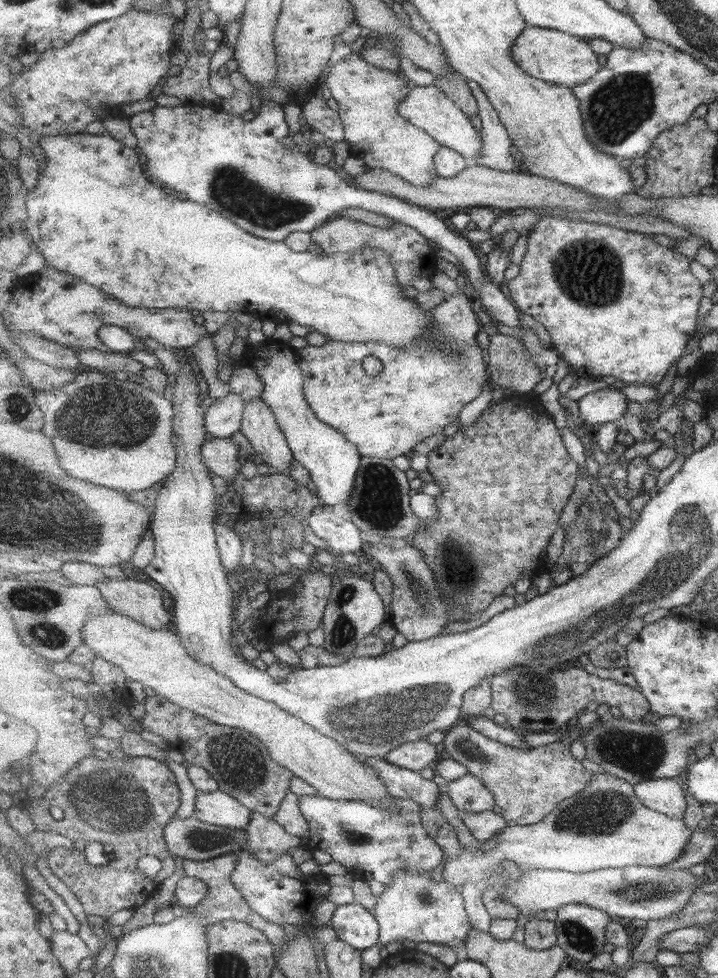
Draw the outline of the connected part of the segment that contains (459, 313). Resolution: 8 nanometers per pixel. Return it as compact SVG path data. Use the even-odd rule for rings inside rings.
M439 248L435 255L457 266L459 276L454 278L457 293L429 312L431 314L429 339L425 337L425 341L421 341L419 345L403 348L391 348L385 343L375 341L343 343L327 340L321 347L307 345L305 348L296 350L305 380L305 396L313 412L316 412L325 424L343 432L345 437L357 446L363 457L393 460L397 456L414 455L417 444L421 444L425 438L443 433L449 424L455 424L461 411L472 403L487 385L487 355L478 342L482 325L478 314L473 312L473 306L471 306L473 297L469 293L471 284L467 280L467 273L461 262L448 250ZM367 356L377 357L384 366L378 376L369 376L365 372L363 358Z

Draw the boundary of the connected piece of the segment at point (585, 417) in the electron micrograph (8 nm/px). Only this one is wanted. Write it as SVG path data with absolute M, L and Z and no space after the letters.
M606 387L585 395L578 401L580 420L600 427L606 422L618 421L627 414L627 395L622 389Z

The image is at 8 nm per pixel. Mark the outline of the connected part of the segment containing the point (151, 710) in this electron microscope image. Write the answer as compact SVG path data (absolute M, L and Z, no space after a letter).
M153 695L145 702L146 713L140 720L139 729L154 732L161 735L170 744L170 748L180 751L189 765L197 765L206 768L219 783L220 790L239 800L253 812L259 812L263 816L275 818L285 798L291 790L294 774L286 766L279 764L265 744L255 735L239 727L226 727L209 720L209 717L198 715L196 712L183 708L181 705L171 702L166 696Z

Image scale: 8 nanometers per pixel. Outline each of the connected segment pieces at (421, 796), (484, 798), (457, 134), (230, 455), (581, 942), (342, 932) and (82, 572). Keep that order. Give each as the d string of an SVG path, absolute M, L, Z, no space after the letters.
M355 754L357 758L372 769L375 769L385 783L391 798L411 800L425 808L435 808L441 798L442 788L433 780L425 780L419 771L401 768L391 764L381 757L364 757Z
M468 773L463 779L448 782L446 790L460 814L486 812L497 804L493 793L475 774Z
M433 84L411 88L409 94L399 103L399 114L419 128L425 129L425 132L441 141L444 146L460 152L469 160L469 164L476 164L483 144L481 132L479 134L473 128L468 114L457 107L438 86Z
M215 437L205 442L204 448L201 448L201 456L212 472L228 482L236 479L245 460L239 455L239 449L241 448L231 438Z
M566 904L558 911L554 924L558 934L558 945L567 951L569 957L591 962L603 952L607 942L607 924L615 918L591 905Z
M358 903L338 905L331 926L337 938L348 942L357 950L367 950L378 944L380 939L377 917Z
M79 561L61 563L61 570L64 576L69 578L73 585L79 584L83 586L97 586L97 582L105 579L127 579L121 568L125 567L120 565L99 566Z

